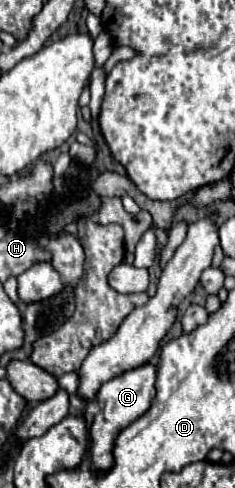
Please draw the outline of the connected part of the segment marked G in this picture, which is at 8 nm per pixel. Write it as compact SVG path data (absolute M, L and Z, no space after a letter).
M143 364L139 368L133 368L133 370L127 370L119 376L115 376L113 380L105 382L99 388L99 392L97 392L99 414L93 418L93 424L89 428L91 470L97 470L97 472L111 470L111 466L113 466L111 450L113 450L115 438L119 436L119 430L127 428L131 422L135 422L135 418L143 416L149 410L151 400L155 396L155 374L157 374L157 366Z

